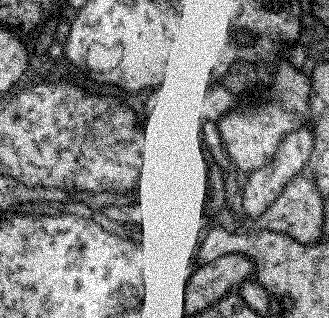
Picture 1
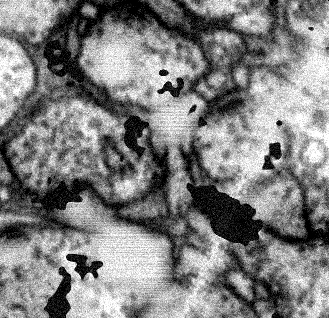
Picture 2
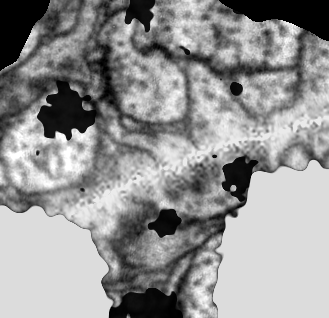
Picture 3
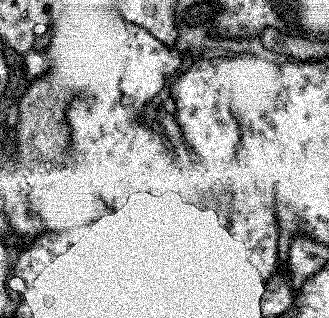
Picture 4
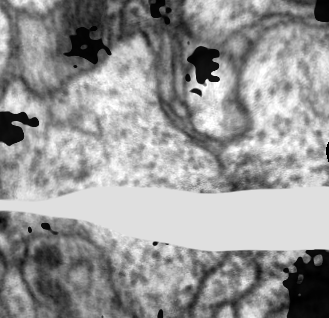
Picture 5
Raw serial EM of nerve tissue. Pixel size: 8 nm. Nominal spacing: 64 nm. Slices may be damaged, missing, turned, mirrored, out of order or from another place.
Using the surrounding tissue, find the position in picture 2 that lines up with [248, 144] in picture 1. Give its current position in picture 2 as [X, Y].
[221, 153]

